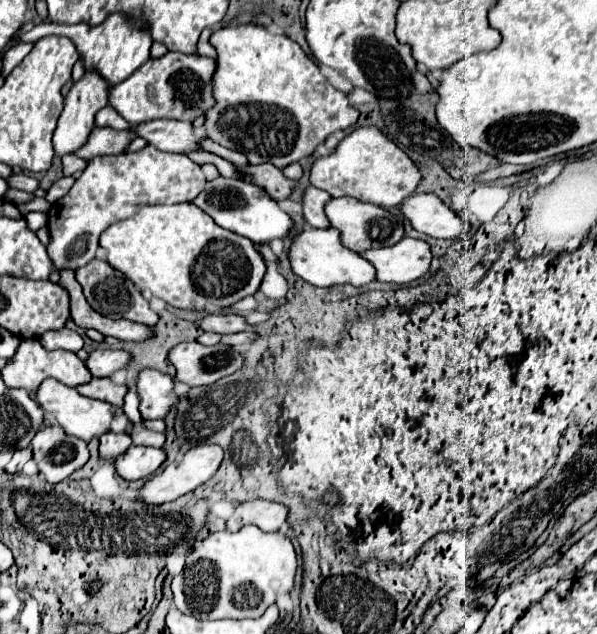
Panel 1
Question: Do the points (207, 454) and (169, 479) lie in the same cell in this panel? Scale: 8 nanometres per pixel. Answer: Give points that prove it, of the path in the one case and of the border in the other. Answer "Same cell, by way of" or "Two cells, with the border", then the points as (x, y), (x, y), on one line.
Same cell, by way of (188, 471)

